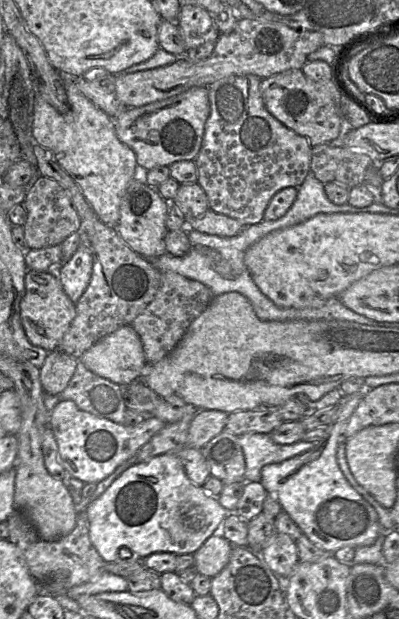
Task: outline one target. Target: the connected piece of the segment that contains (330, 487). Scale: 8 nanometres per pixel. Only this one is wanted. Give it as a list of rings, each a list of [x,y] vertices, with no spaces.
[[[365,390],[342,396],[335,420],[327,427],[324,438],[312,441],[316,446],[281,463],[267,464],[261,470],[260,482],[265,490],[277,498],[282,509],[290,515],[302,533],[326,553],[333,554],[345,546],[357,548],[372,545],[383,531],[376,510],[351,486],[337,463],[337,448],[343,441],[347,421],[363,398]]]

